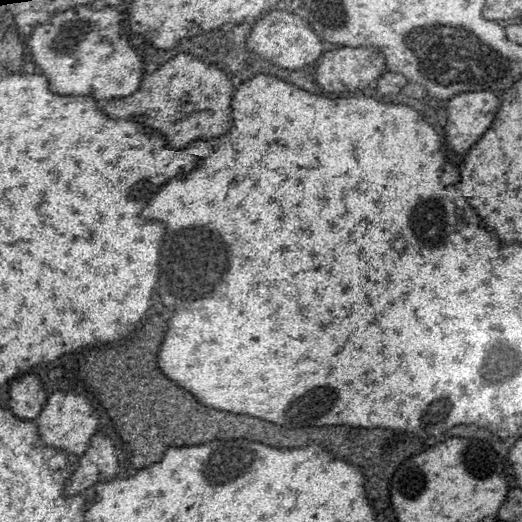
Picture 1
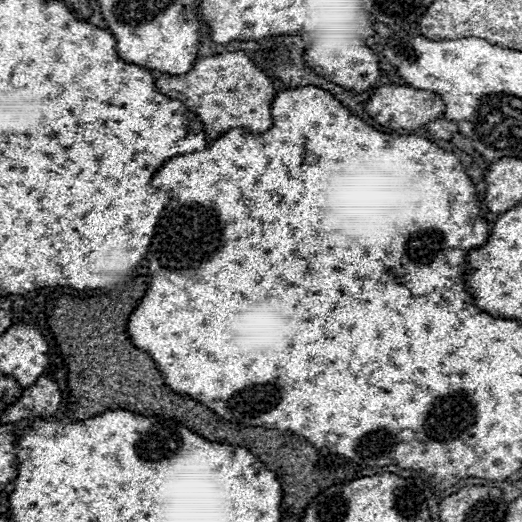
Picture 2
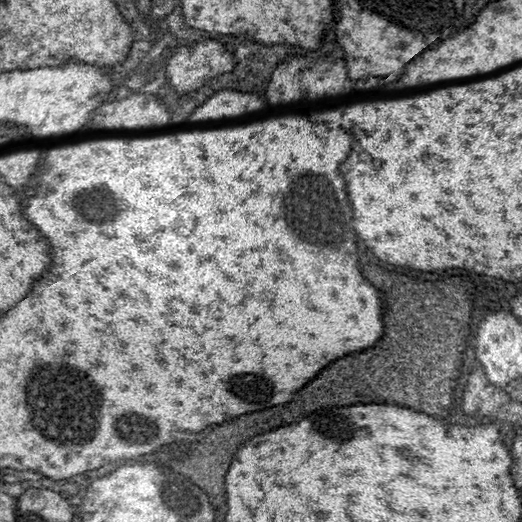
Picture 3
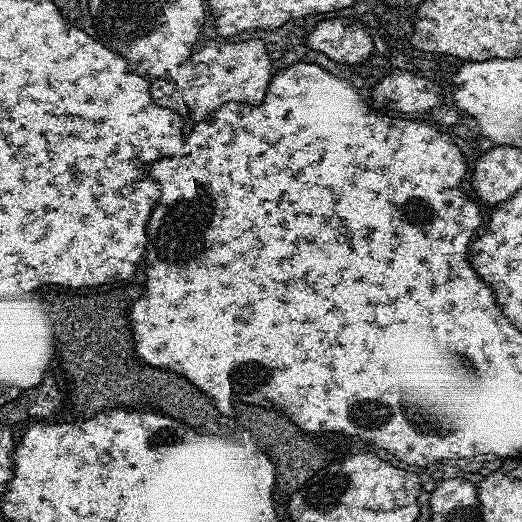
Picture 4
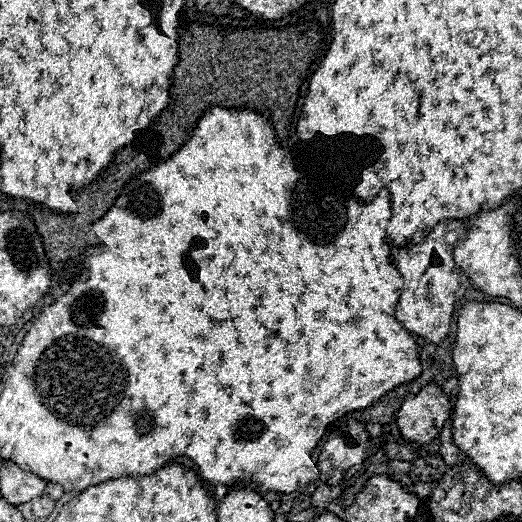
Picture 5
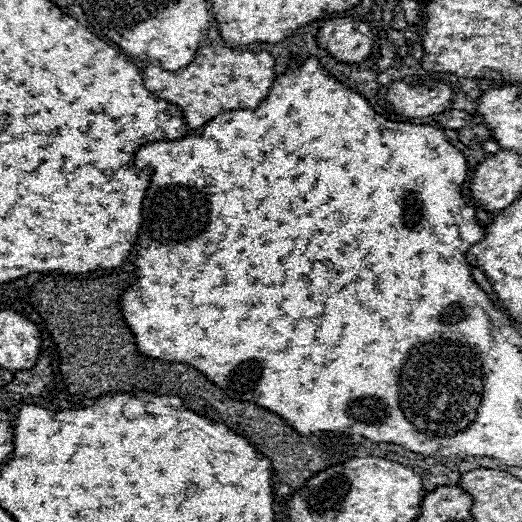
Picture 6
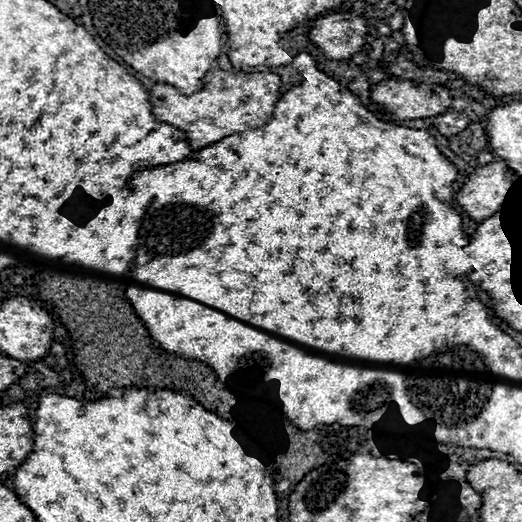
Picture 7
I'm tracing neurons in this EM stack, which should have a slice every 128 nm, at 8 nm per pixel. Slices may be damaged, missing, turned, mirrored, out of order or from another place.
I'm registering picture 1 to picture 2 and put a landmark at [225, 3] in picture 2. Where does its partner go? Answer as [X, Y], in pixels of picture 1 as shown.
[161, 12]

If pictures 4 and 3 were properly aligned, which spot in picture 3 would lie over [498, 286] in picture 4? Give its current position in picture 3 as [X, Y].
[14, 271]

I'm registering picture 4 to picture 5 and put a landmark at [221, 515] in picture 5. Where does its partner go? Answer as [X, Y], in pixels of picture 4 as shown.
[503, 197]

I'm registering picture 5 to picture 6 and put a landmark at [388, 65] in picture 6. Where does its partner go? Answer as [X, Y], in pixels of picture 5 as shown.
[386, 446]

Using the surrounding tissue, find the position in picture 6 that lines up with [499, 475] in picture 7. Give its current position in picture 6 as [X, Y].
[484, 474]

